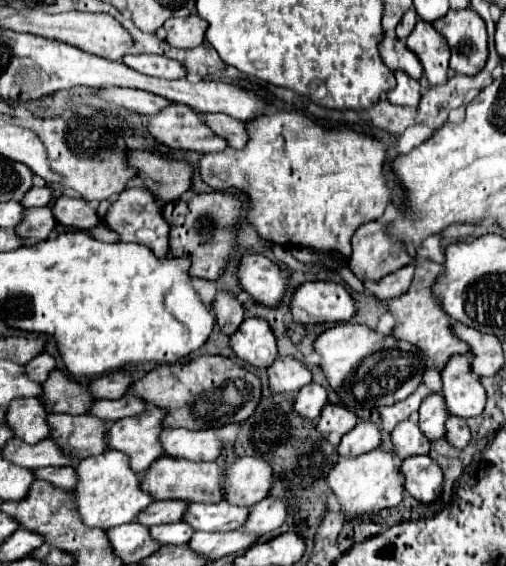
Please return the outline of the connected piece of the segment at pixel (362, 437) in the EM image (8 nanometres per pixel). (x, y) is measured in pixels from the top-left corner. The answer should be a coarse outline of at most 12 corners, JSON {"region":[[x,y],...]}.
{"region":[[359,421],[339,443],[339,455],[381,445],[381,429]]}

